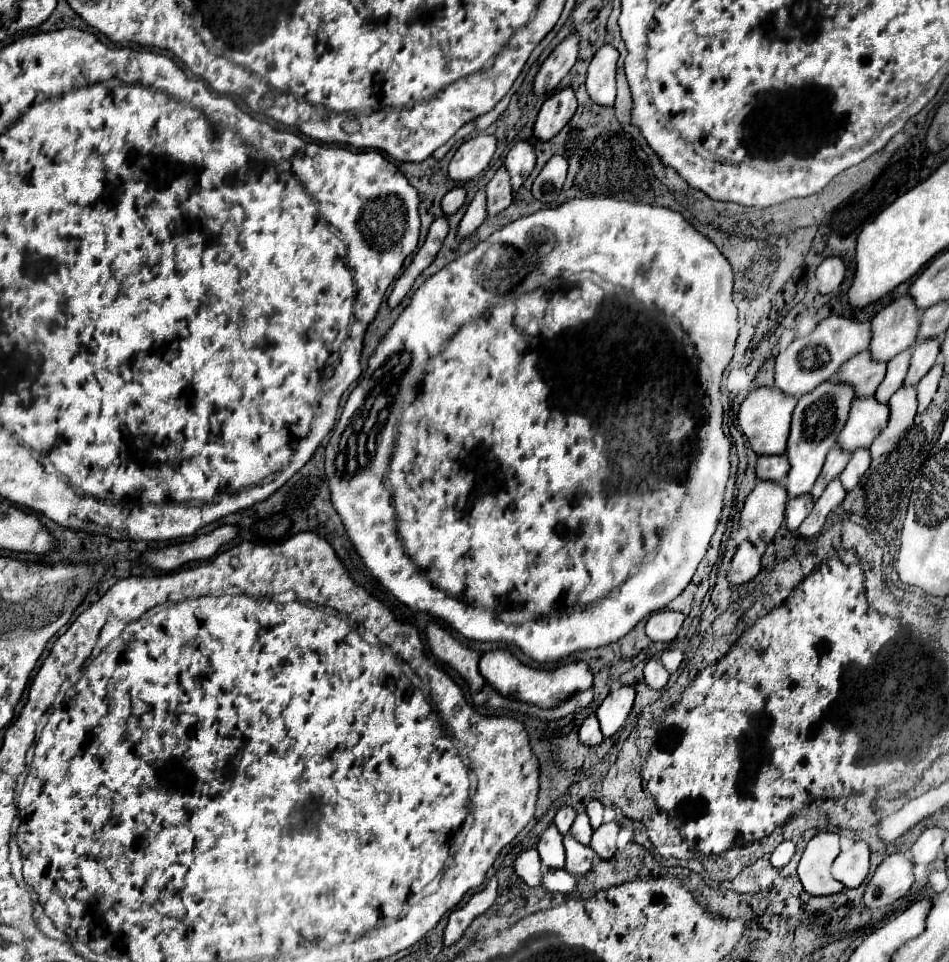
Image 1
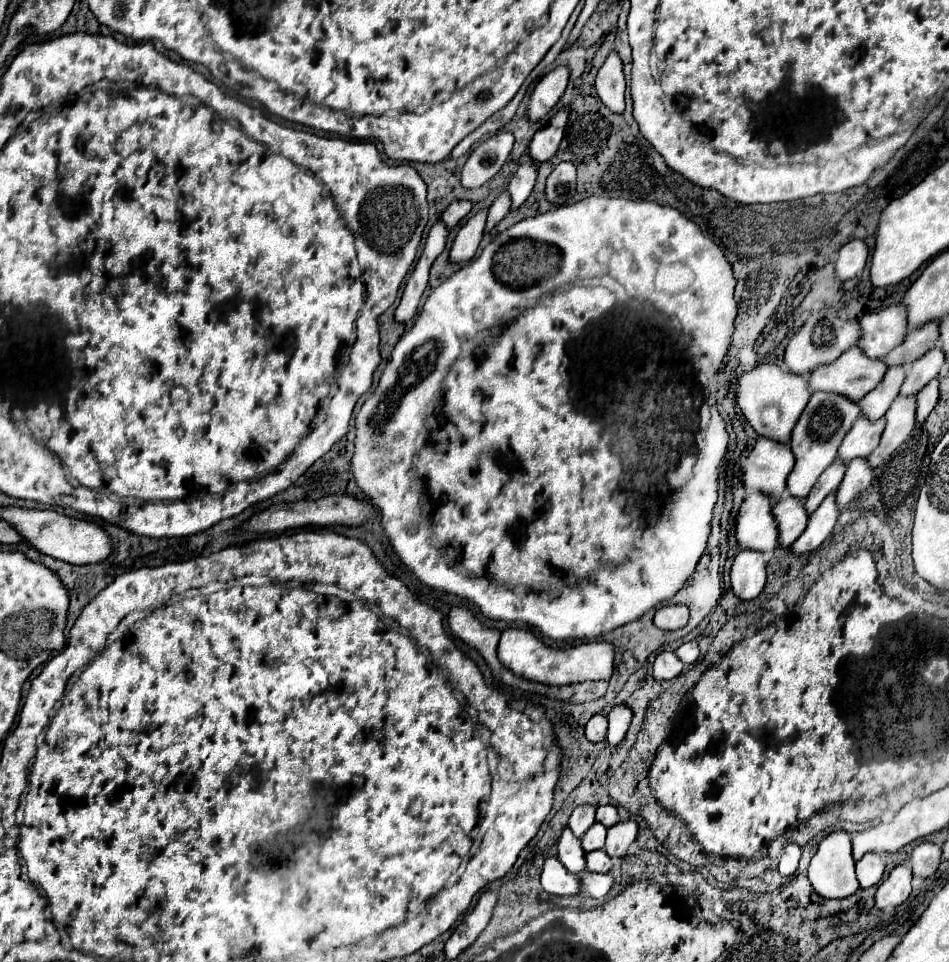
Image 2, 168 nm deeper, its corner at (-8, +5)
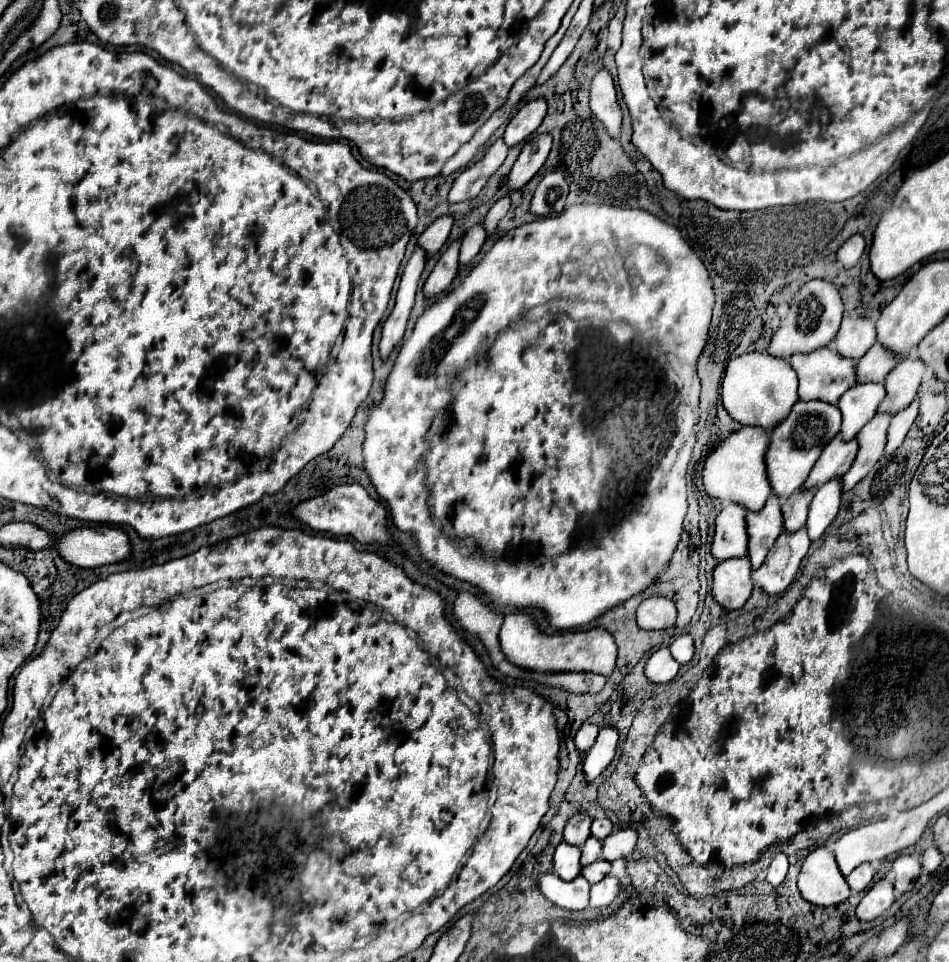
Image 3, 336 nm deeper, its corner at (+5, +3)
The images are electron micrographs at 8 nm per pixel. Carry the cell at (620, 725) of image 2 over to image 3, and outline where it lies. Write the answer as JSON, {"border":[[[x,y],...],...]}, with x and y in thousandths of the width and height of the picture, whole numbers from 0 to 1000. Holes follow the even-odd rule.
{"border":[[[647,755],[632,757],[628,773],[620,780],[615,790],[615,802],[620,813],[626,811],[645,792],[649,784],[649,773],[651,773],[651,759]]]}

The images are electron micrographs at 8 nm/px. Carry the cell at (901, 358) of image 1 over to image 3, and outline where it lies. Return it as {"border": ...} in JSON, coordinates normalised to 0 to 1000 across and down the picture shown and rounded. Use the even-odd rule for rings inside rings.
{"border":[[[925,397],[904,399],[891,405],[891,410],[887,410],[883,424],[887,426],[887,435],[889,435],[887,447],[885,447],[889,457],[898,457],[908,447],[908,443],[917,439],[932,410],[934,410],[932,399],[925,399]]]}

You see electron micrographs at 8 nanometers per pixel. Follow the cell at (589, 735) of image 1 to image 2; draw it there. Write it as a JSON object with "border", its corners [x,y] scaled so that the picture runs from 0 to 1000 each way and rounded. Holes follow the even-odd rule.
{"border":[[[627,742],[616,755],[616,765],[621,771],[635,771],[638,763],[640,763],[640,746],[633,742]]]}

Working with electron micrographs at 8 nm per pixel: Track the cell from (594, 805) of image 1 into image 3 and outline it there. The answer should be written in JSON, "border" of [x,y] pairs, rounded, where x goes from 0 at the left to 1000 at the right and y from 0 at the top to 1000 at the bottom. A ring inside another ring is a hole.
{"border":[[[639,848],[626,850],[626,854],[624,854],[624,869],[626,869],[626,871],[634,873],[634,871],[639,871],[645,863],[647,863],[647,859],[645,859],[643,850],[639,850]]]}

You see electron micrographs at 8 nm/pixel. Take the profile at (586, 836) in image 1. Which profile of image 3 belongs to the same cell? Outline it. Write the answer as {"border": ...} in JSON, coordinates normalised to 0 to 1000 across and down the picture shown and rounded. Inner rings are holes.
{"border":[[[622,869],[622,871],[611,879],[611,884],[613,884],[613,898],[615,898],[615,900],[634,892],[634,877],[632,877],[630,871],[624,871],[624,869]]]}

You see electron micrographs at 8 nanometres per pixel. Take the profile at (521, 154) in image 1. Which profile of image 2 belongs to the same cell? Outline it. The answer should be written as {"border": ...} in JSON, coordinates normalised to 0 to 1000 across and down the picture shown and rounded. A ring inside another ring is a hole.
{"border":[[[562,168],[551,170],[538,185],[538,189],[536,189],[536,204],[538,204],[538,214],[541,214],[538,218],[545,218],[557,206],[562,191],[564,191],[564,183],[566,183],[564,175],[566,173]]]}

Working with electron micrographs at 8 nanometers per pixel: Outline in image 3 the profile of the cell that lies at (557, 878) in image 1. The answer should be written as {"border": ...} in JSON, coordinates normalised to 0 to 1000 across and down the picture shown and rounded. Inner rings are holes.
{"border":[[[639,911],[630,919],[624,919],[622,923],[622,942],[624,944],[636,944],[641,942],[647,931],[653,927],[653,917],[647,911]]]}

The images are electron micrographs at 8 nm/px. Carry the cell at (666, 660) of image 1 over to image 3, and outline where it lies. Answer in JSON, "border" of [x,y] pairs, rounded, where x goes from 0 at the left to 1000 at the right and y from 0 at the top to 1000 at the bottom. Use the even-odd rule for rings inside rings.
{"border":[[[721,659],[721,661],[714,661],[708,669],[706,669],[706,678],[708,678],[708,684],[714,686],[717,690],[725,690],[731,682],[731,669],[729,669],[729,663],[727,659]]]}

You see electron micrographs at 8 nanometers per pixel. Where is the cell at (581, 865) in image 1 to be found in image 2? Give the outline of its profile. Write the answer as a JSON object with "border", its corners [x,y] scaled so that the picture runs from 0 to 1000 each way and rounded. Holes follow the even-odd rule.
{"border":[[[627,884],[619,888],[619,904],[621,906],[644,906],[646,894],[640,890],[638,884]]]}

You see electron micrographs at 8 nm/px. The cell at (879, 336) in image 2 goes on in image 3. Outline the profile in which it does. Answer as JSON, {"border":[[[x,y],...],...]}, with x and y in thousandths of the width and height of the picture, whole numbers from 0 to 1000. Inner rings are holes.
{"border":[[[887,331],[887,339],[879,351],[881,366],[889,372],[906,374],[923,356],[923,337],[917,331]]]}

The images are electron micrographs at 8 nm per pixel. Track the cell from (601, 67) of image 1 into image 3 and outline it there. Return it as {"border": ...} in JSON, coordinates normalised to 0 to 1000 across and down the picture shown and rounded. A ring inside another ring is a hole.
{"border":[[[634,71],[622,87],[622,114],[626,121],[639,131],[641,139],[647,143],[653,141],[653,127],[655,127],[655,116],[649,104],[649,94],[645,79],[639,71]]]}

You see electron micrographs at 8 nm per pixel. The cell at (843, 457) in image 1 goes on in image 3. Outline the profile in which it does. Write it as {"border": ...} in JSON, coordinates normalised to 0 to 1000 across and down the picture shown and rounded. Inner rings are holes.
{"border":[[[860,507],[841,509],[841,514],[835,514],[832,518],[826,520],[824,534],[826,534],[826,551],[828,553],[839,553],[849,545],[851,526],[854,526],[854,520],[858,518],[858,514],[860,514]]]}

